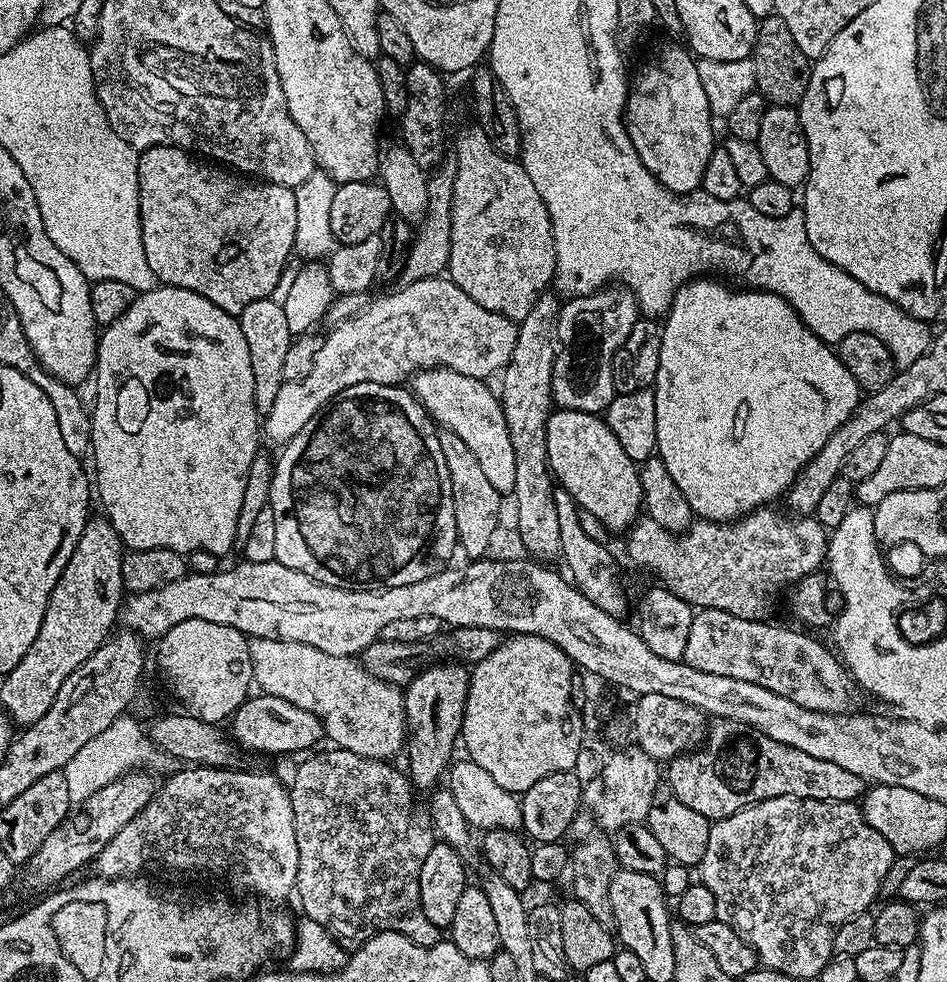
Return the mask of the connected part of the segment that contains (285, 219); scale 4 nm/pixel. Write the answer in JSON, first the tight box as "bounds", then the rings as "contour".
{"bounds":[139,146,298,314],"contour":[[[174,146],[145,148],[139,157],[142,250],[146,250],[146,262],[150,262],[157,281],[169,288],[194,290],[194,294],[202,294],[202,298],[214,302],[214,306],[233,314],[246,310],[250,302],[269,299],[280,284],[288,255],[291,257],[296,247],[298,202],[295,191],[281,184],[257,182]]]}

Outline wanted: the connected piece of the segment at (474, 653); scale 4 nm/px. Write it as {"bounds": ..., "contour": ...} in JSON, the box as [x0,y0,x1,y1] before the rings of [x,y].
{"bounds":[362,626,501,686],"contour":[[[482,626],[444,630],[440,635],[419,644],[386,642],[378,639],[364,649],[362,663],[367,672],[382,678],[387,684],[406,686],[415,678],[418,669],[425,662],[459,662],[465,666],[471,666],[482,662],[482,658],[486,658],[486,654],[490,654],[498,647],[501,639],[501,633]]]}

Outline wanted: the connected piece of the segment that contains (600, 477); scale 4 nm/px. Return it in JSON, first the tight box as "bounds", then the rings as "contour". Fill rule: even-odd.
{"bounds":[546,411,644,533],"contour":[[[553,411],[546,422],[546,450],[548,466],[552,469],[555,483],[568,492],[580,508],[595,514],[598,522],[602,522],[609,533],[627,533],[640,519],[644,507],[640,469],[637,461],[632,460],[626,450],[622,450],[622,442],[614,438],[614,430],[610,430],[607,419],[601,418],[595,412]]]}

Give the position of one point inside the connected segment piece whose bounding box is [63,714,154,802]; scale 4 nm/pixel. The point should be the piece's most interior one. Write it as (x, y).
(124, 745)

